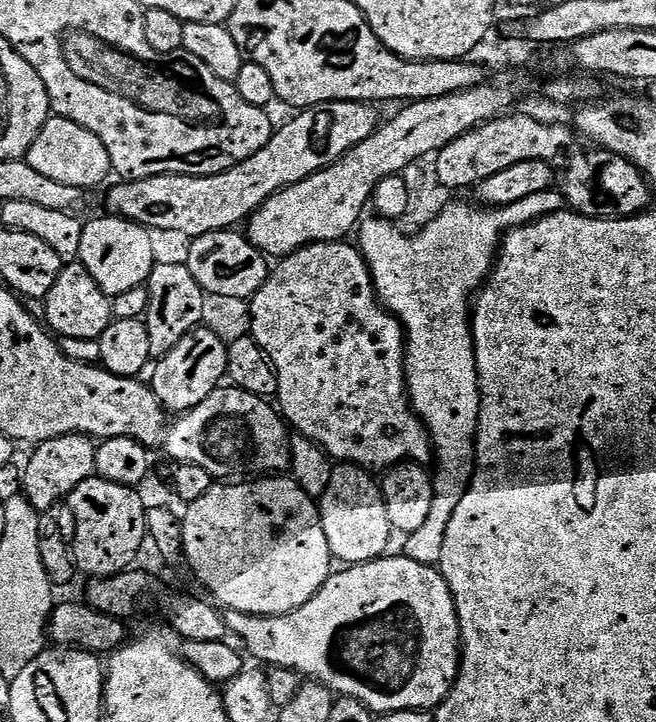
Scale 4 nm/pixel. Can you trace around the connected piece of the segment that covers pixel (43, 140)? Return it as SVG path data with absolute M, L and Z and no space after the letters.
M50 118L44 123L44 129L33 141L26 159L38 174L46 174L46 178L54 182L85 190L98 187L112 172L110 154L106 154L106 146L102 146L100 139L90 134L90 130L59 118Z

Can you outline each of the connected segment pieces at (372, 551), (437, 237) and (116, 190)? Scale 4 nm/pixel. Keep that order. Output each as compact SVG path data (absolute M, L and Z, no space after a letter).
M340 462L335 467L327 473L324 492L318 497L322 530L326 530L332 555L344 566L379 560L389 551L388 543L394 537L380 485L375 479L372 481L373 473L359 464Z
M556 190L530 194L530 198L522 198L520 202L501 208L481 206L476 202L451 202L426 227L419 229L415 234L406 234L410 236L403 236L404 232L387 218L365 219L359 225L358 247L364 261L368 263L372 284L376 287L376 296L404 328L404 382L408 385L408 403L420 417L420 421L428 427L434 449L434 502L430 502L430 514L426 514L426 522L422 522L418 530L407 533L405 540L408 541L402 548L403 555L409 556L414 562L439 565L442 558L442 542L446 538L446 526L450 526L450 518L454 518L458 502L462 502L462 498L471 488L472 475L476 472L476 430L480 427L480 375L476 365L476 344L472 340L470 309L473 307L474 297L492 275L505 235L513 228L533 224L535 220L541 220L551 212L561 211L565 204L563 195Z
M339 100L319 104L313 108L299 109L293 115L296 116L293 120L286 121L281 128L279 125L273 131L272 137L268 139L266 146L262 146L262 150L258 150L258 154L250 154L250 158L238 162L238 166L230 166L230 170L222 170L209 176L151 176L141 180L116 182L120 184L114 185L108 192L107 211L111 215L138 223L146 229L178 230L191 238L235 229L243 225L275 192L302 182L315 172L321 172L323 168L328 168L341 160L354 145L373 136L382 116L372 108L375 107L363 100Z

